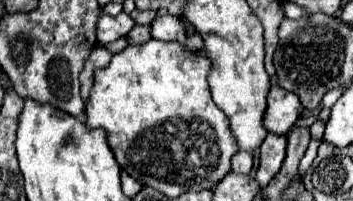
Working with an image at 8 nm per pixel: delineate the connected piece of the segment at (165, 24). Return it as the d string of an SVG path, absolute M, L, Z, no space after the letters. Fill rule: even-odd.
M160 16L152 22L152 38L156 40L174 40L184 44L186 48L194 50L196 46L202 46L202 36L192 34L188 36L182 22L174 16Z

